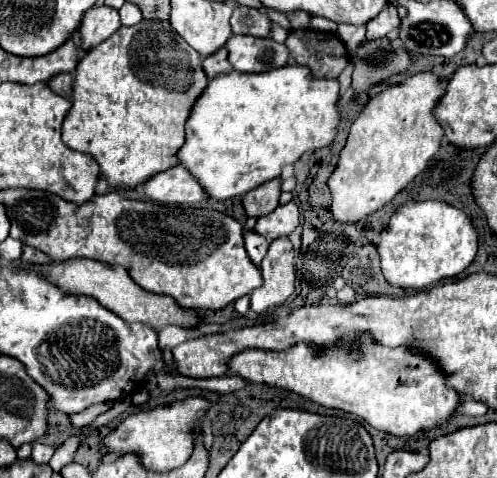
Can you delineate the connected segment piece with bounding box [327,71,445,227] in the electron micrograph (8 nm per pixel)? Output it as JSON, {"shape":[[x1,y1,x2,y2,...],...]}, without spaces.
{"shape":[[421,71,403,83,373,97,353,121,337,167,327,185,331,191,331,213,343,227,367,219,403,191,437,153,443,129,433,117,433,107,445,93,437,75]]}

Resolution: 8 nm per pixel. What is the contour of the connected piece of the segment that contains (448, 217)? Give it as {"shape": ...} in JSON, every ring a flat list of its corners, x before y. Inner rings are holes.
{"shape":[[421,201,401,205,377,243,385,279,403,289,425,289,443,279,459,275,477,253,477,231,469,217,445,201]]}

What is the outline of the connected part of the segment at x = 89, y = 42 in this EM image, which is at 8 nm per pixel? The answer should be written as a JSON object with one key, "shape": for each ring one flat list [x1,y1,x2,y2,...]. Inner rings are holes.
{"shape":[[109,5,91,7,81,23,81,47,91,49,97,43,105,41,121,25,119,11]]}

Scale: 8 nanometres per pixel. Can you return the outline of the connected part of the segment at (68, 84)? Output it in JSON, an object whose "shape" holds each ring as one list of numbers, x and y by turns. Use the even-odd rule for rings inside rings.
{"shape":[[59,73,59,75,53,75,51,81,49,81,49,87,61,95,61,97,71,97,73,93,73,73]]}

